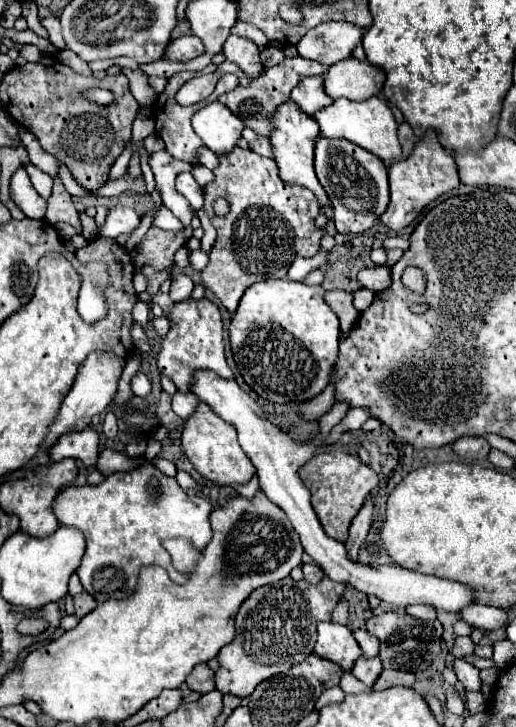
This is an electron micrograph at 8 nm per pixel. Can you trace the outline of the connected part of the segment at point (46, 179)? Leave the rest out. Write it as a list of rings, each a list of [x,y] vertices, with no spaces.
[[[28,164],[28,166],[26,166],[26,172],[28,172],[30,180],[32,180],[34,190],[36,190],[42,198],[48,200],[50,194],[52,194],[52,176],[46,174],[46,172],[42,172],[42,170],[36,168],[34,164]]]

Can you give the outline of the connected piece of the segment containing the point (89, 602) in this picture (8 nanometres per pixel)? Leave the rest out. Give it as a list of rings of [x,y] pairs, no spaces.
[[[82,592],[82,594],[76,594],[76,596],[74,596],[74,614],[76,614],[78,618],[82,618],[82,616],[88,614],[88,612],[92,612],[94,608],[96,608],[96,600],[94,600],[90,594]]]

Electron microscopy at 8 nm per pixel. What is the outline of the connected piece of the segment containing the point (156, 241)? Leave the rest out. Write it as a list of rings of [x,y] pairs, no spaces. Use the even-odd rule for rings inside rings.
[[[150,228],[142,242],[138,244],[142,254],[134,258],[134,264],[142,268],[144,264],[152,264],[158,270],[174,266],[174,252],[186,244],[184,232],[164,232],[160,228]]]

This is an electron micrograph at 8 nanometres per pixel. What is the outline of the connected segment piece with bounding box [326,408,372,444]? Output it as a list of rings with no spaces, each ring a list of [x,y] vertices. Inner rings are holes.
[[[350,408],[348,414],[346,414],[346,418],[344,418],[338,426],[332,428],[330,436],[326,438],[326,444],[334,444],[334,442],[340,438],[340,434],[346,432],[346,430],[362,428],[362,424],[364,424],[368,418],[372,418],[372,414],[370,414],[366,408]]]

